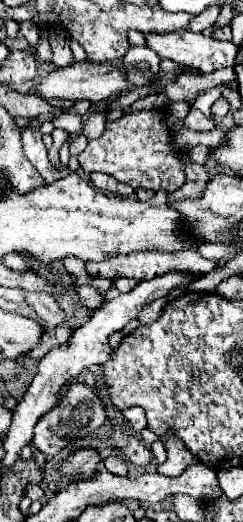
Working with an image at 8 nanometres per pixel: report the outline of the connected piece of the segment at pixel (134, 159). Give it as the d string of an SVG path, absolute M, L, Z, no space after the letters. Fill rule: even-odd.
M139 111L133 115L123 115L117 121L107 121L103 135L99 139L89 141L87 149L79 155L79 165L85 173L91 173L91 169L101 171L121 183L131 185L133 189L145 187L153 191L175 191L185 183L181 157L179 153L171 151L169 129L163 123L159 111ZM91 145L97 147L91 151ZM151 145L157 145L157 149L153 149Z

